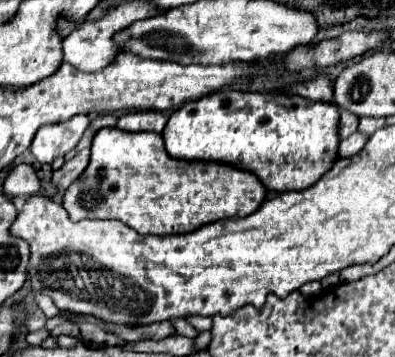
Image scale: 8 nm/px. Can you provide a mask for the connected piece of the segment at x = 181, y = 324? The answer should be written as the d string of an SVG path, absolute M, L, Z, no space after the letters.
M176 318L175 320L170 320L170 322L175 327L178 335L194 339L199 334L199 332L195 330L184 318Z

